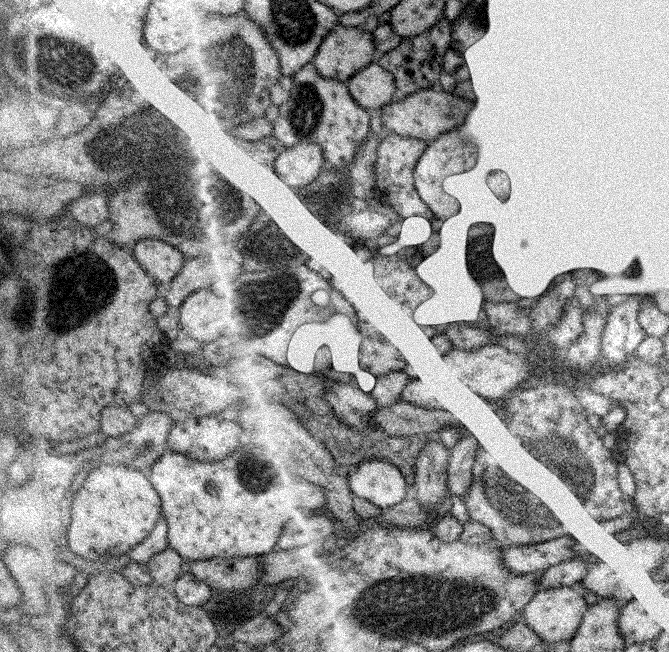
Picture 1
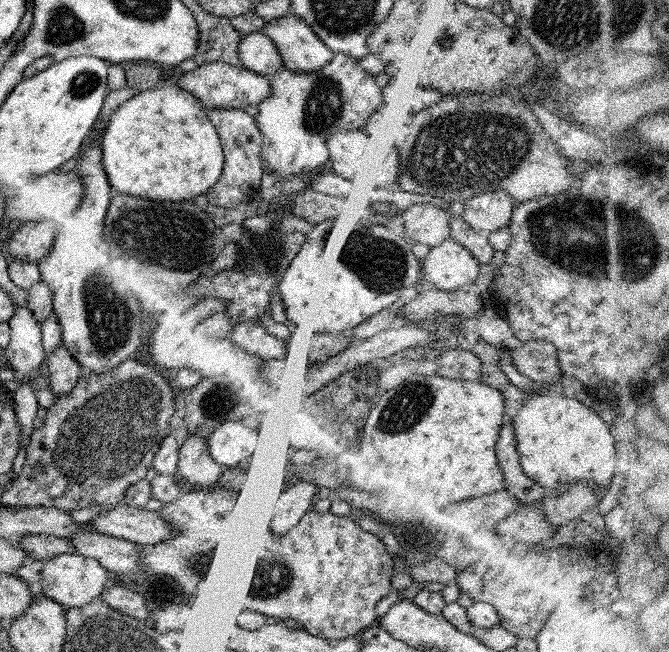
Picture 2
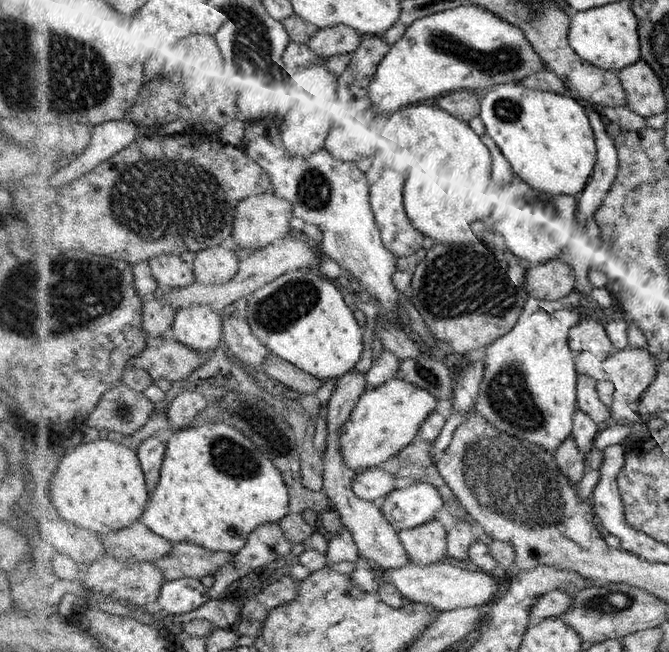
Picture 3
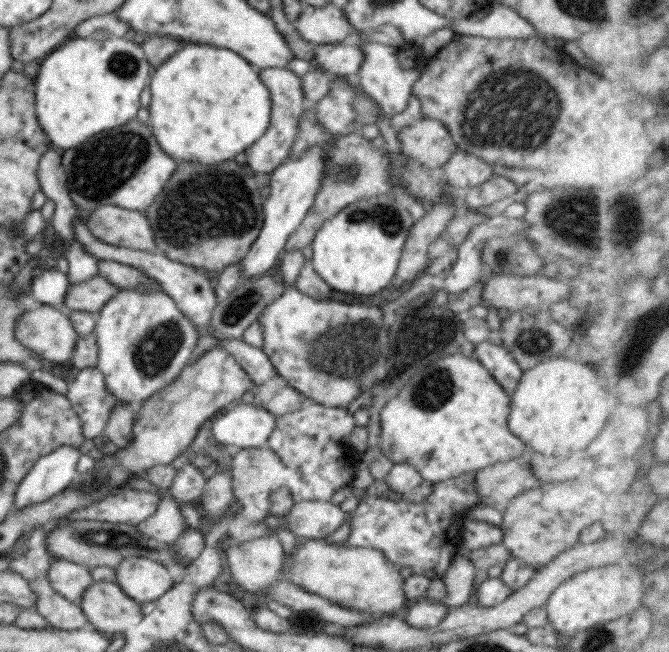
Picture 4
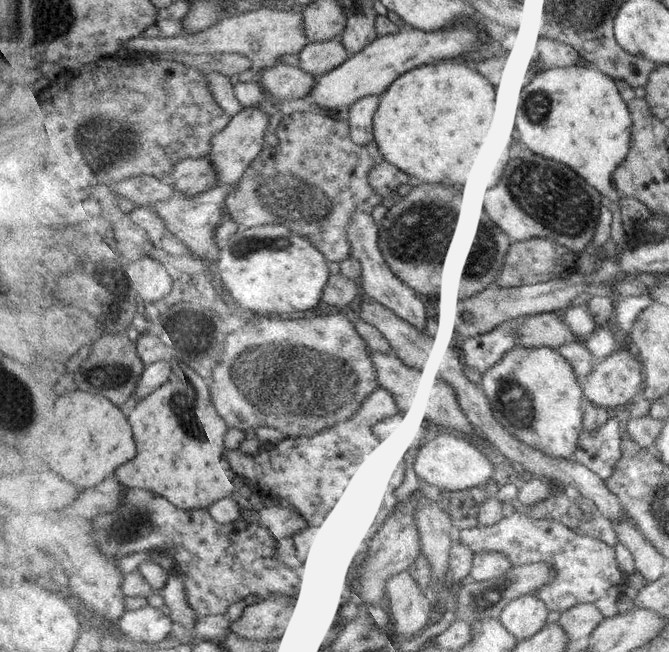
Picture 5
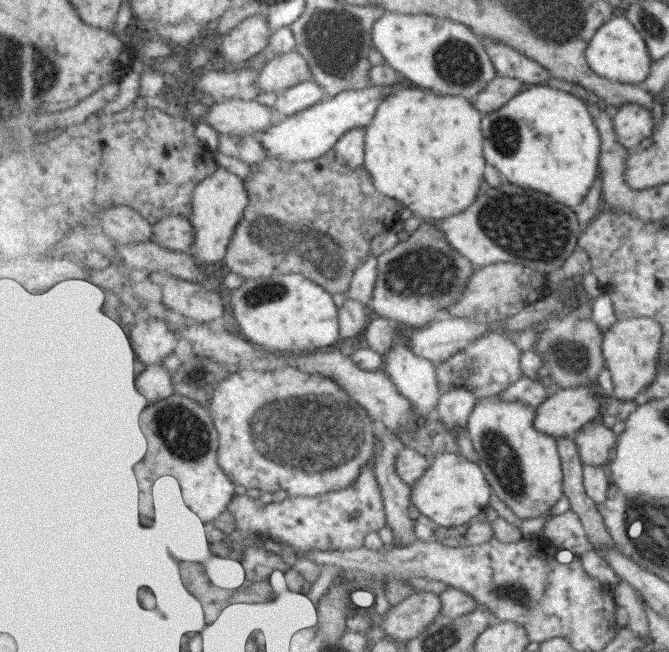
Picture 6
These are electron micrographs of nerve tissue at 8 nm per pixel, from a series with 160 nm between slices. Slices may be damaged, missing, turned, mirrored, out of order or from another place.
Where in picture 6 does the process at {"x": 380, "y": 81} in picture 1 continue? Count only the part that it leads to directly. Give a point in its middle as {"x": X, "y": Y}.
{"x": 305, "y": 95}

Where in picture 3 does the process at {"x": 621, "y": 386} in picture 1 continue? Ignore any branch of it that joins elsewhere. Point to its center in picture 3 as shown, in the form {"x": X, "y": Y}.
{"x": 668, "y": 494}

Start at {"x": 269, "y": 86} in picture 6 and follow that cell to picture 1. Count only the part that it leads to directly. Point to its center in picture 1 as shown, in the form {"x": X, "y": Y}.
{"x": 412, "y": 17}

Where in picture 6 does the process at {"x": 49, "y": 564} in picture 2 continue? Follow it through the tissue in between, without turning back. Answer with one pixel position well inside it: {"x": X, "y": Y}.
{"x": 501, "y": 644}

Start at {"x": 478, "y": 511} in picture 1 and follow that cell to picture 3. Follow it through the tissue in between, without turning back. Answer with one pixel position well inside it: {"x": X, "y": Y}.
{"x": 515, "y": 490}

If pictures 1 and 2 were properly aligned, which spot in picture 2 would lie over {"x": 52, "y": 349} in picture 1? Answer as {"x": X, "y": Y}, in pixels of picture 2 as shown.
{"x": 602, "y": 287}

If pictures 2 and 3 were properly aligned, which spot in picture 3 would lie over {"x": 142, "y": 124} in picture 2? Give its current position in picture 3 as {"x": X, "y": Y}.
{"x": 452, "y": 154}

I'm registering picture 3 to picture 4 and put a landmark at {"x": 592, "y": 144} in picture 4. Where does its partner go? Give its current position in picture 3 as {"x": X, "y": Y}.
{"x": 50, "y": 220}

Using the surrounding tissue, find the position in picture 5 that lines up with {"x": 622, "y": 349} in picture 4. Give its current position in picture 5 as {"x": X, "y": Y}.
{"x": 33, "y": 389}

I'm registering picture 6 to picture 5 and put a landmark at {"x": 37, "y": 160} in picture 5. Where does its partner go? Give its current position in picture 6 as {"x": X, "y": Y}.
{"x": 28, "y": 192}

